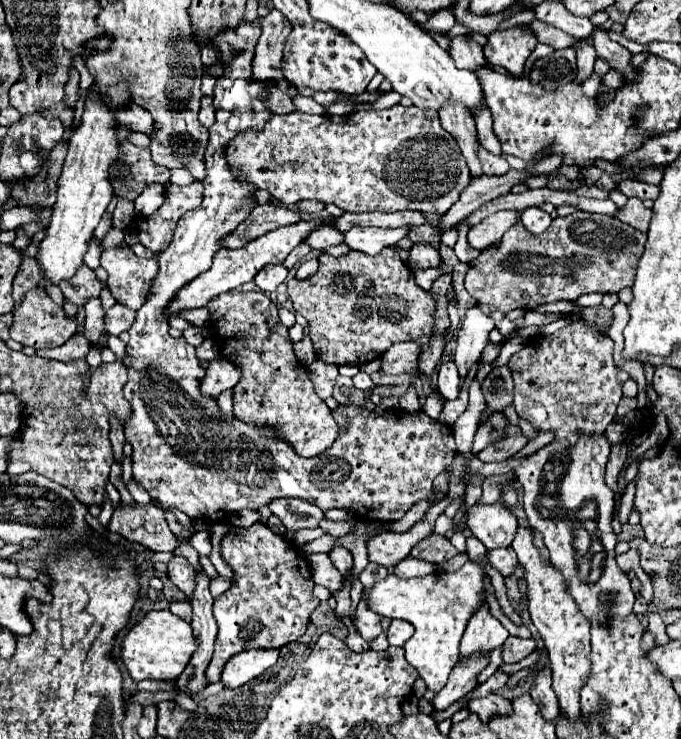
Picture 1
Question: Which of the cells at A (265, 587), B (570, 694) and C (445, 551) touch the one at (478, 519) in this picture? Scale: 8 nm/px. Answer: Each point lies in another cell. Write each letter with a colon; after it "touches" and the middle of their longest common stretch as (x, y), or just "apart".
A: apart
B: touches (514, 536)
C: apart

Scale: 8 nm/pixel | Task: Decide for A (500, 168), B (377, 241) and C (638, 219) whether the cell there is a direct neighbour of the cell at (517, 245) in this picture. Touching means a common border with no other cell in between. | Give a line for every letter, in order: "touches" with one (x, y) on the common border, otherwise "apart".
A: apart
B: apart
C: touches (630, 224)

